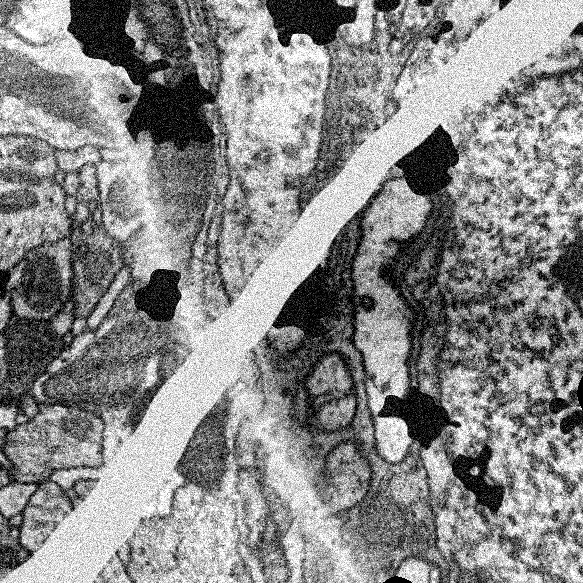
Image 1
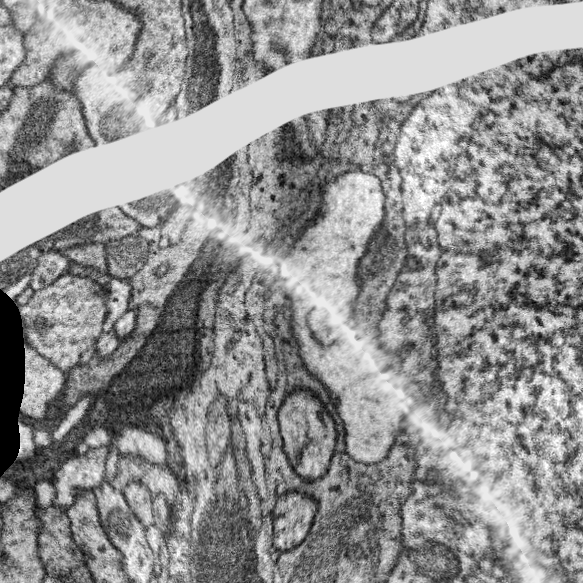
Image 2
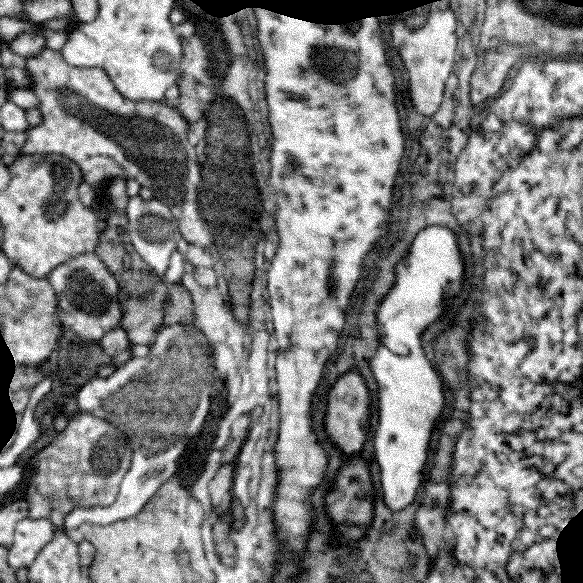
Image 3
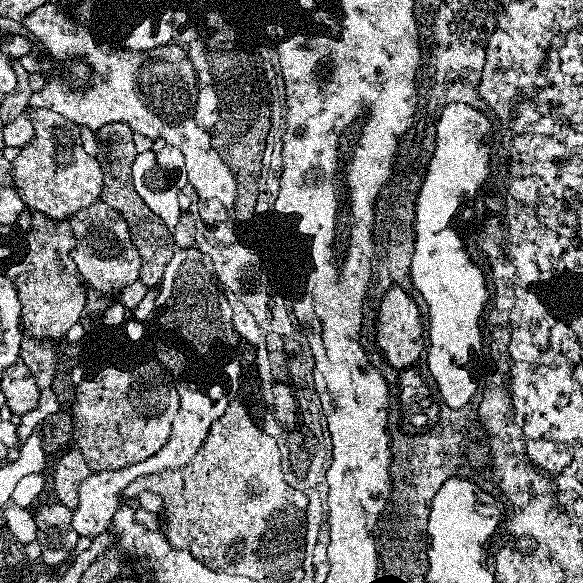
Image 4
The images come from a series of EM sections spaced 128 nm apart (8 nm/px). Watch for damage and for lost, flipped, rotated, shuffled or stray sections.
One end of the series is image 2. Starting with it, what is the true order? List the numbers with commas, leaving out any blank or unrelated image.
2, 1, 3, 4

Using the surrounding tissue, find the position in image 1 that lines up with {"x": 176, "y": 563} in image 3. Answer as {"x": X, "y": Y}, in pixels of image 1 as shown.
{"x": 222, "y": 572}

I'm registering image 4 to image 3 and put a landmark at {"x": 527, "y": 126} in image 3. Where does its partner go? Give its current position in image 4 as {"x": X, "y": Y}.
{"x": 545, "y": 27}

